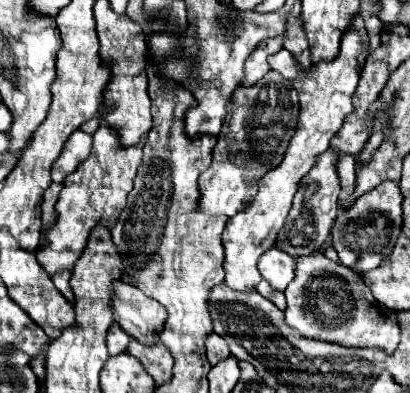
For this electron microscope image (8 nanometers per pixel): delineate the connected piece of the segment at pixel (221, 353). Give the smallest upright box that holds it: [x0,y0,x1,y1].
[205,332,231,366]

